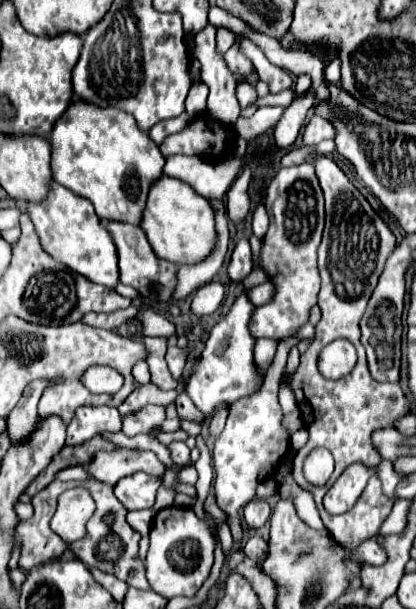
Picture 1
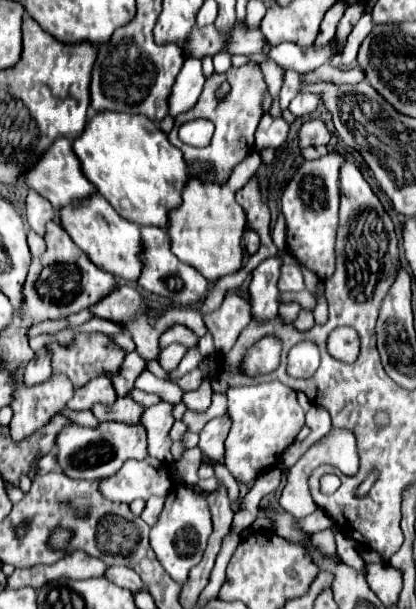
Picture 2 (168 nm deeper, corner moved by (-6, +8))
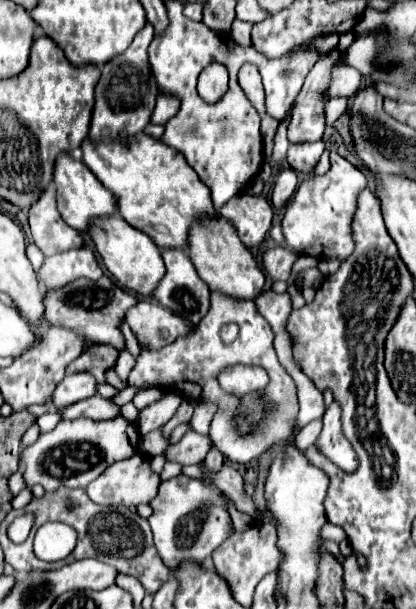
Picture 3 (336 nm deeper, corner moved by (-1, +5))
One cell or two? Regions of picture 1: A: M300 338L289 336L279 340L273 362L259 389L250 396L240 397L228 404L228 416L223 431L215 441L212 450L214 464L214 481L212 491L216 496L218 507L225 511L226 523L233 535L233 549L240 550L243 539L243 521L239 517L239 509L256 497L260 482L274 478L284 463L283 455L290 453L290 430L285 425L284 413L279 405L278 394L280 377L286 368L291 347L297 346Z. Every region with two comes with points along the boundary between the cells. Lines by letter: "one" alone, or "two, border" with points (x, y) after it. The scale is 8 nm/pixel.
A: one

